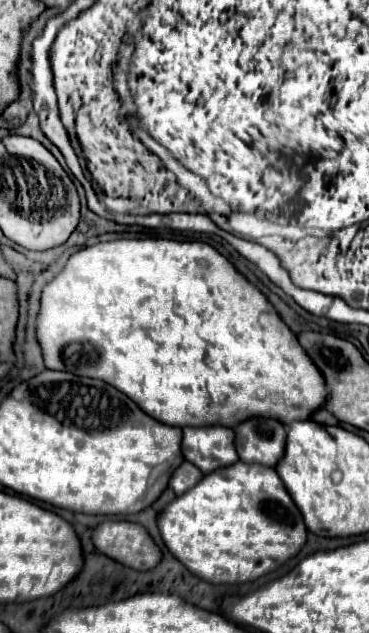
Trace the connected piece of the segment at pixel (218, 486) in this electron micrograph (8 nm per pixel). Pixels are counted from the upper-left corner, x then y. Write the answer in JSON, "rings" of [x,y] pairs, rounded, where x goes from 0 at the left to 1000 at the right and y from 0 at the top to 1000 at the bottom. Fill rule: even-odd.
{"rings":[[[664,728],[556,747],[528,769],[496,782],[480,782],[425,810],[425,836],[469,880],[480,880],[518,905],[572,921],[686,918],[805,877],[832,852],[821,817],[756,760],[756,750],[745,750],[740,738]]]}

